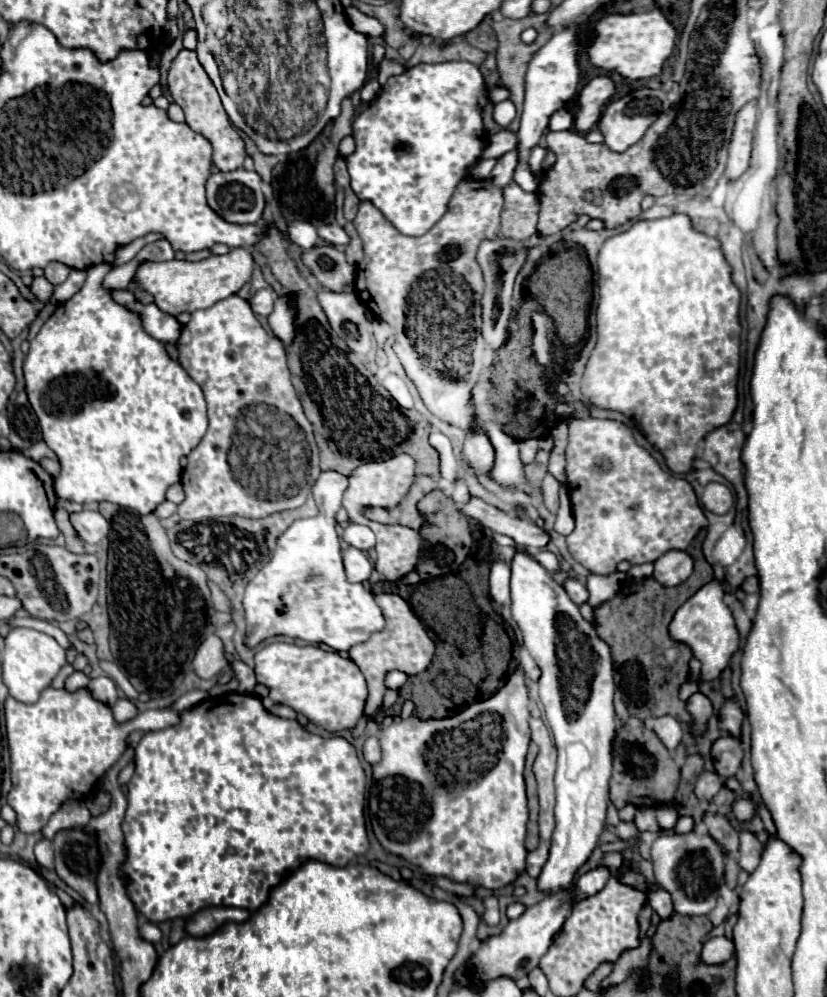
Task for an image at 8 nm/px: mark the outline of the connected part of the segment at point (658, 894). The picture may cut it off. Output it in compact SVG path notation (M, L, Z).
M662 888L658 890L652 890L648 894L648 904L652 906L652 910L664 920L664 918L670 918L674 914L674 908L672 908L672 900L670 900L670 894Z

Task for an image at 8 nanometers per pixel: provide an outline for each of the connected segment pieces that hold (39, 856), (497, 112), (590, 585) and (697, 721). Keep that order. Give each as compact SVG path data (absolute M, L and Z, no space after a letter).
M40 838L34 846L34 854L36 854L36 860L46 866L46 868L52 868L54 864L54 852L52 852L52 840L48 838Z
M502 100L494 106L494 120L498 122L498 126L508 128L514 118L516 118L516 108L514 108L512 100Z
M614 572L614 574L608 574L608 576L598 576L598 574L590 574L588 576L588 582L586 582L586 588L590 592L590 600L588 604L592 608L604 604L606 600L610 600L618 590L620 590L620 584L626 580L626 574L622 572Z
M702 692L692 694L692 698L688 698L688 712L692 714L692 728L696 734L704 732L706 722L712 714L712 702L708 700L708 696L704 696Z

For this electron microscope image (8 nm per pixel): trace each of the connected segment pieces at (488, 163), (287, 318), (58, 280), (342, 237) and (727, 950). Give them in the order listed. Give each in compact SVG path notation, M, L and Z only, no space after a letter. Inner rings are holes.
M482 158L482 160L478 160L478 162L472 166L470 176L476 178L476 180L486 180L486 178L490 178L490 172L492 172L494 164L496 164L496 160L484 160L484 158Z
M278 298L276 306L274 306L274 312L268 316L268 322L270 322L272 332L284 344L290 344L292 338L294 338L294 318L296 318L296 314L292 310L290 298Z
M50 262L46 268L44 268L44 276L46 276L46 280L50 282L50 284L54 284L54 286L58 286L58 284L62 284L66 278L68 278L68 274L70 274L70 266L64 266L62 262Z
M330 224L330 226L320 226L318 228L318 234L320 234L320 238L324 238L324 240L328 240L328 242L332 242L332 244L348 244L350 242L350 236L344 232L344 228L342 226L338 226L338 224Z
M710 938L704 946L702 946L702 954L700 958L704 958L704 962L708 964L720 964L726 962L732 956L734 944L728 938Z

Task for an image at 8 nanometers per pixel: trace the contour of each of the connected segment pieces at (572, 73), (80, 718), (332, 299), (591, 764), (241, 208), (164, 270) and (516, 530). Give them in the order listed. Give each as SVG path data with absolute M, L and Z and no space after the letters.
M566 26L558 32L554 32L554 36L532 56L532 60L528 62L528 72L526 72L526 96L524 96L524 112L522 112L522 120L520 120L520 130L518 130L518 166L514 172L514 182L522 188L522 190L536 190L538 188L538 180L530 174L528 170L528 152L532 146L538 144L544 128L548 128L548 120L550 116L560 110L566 102L570 102L576 94L578 88L578 50L580 50L580 42L586 38L586 32L582 32L582 28L576 26Z
M46 688L38 702L24 704L14 698L6 698L6 728L8 728L8 744L10 744L10 756L12 756L12 790L8 794L8 804L18 814L18 828L22 832L38 832L46 826L50 816L70 798L86 798L98 782L98 778L114 766L120 756L126 750L126 736L130 730L138 730L140 726L146 726L146 730L162 730L168 726L174 726L180 722L180 712L174 708L166 710L146 710L144 714L138 714L134 720L126 724L118 724L112 718L112 710L94 700L88 690L78 692L66 692L66 690L54 690Z
M318 290L318 302L324 308L332 330L344 340L360 340L360 324L366 322L364 318L364 304L356 296L356 292L330 292Z
M516 552L512 560L512 616L518 622L524 646L540 666L540 700L544 704L546 720L558 748L558 770L556 770L556 830L552 838L550 858L538 876L538 888L556 892L572 886L578 868L590 858L598 836L604 828L608 808L608 782L612 774L612 738L616 734L614 718L614 666L610 648L596 634L596 628L582 618L578 606L568 598L566 590L552 580L552 576L534 558L524 552Z
M238 168L232 172L216 172L208 178L206 182L206 198L208 198L208 206L218 212L224 220L234 222L234 224L254 224L262 220L262 212L264 212L264 194L262 194L262 178L256 172Z
M232 248L224 256L210 256L200 262L186 260L170 260L170 262L144 262L134 280L138 280L146 292L154 296L156 306L172 316L182 312L194 312L200 308L208 308L232 294L236 294L250 278L254 270L254 256L246 248Z
M470 496L470 500L460 510L482 526L514 538L520 546L526 546L532 552L544 548L550 540L550 536L542 528L532 524L528 518L518 516L516 512L502 512L476 496Z

